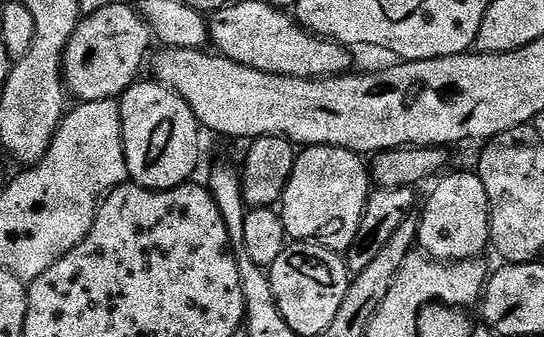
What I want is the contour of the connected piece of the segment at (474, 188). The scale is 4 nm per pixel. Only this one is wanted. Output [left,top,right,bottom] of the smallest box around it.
[418,170,491,260]

